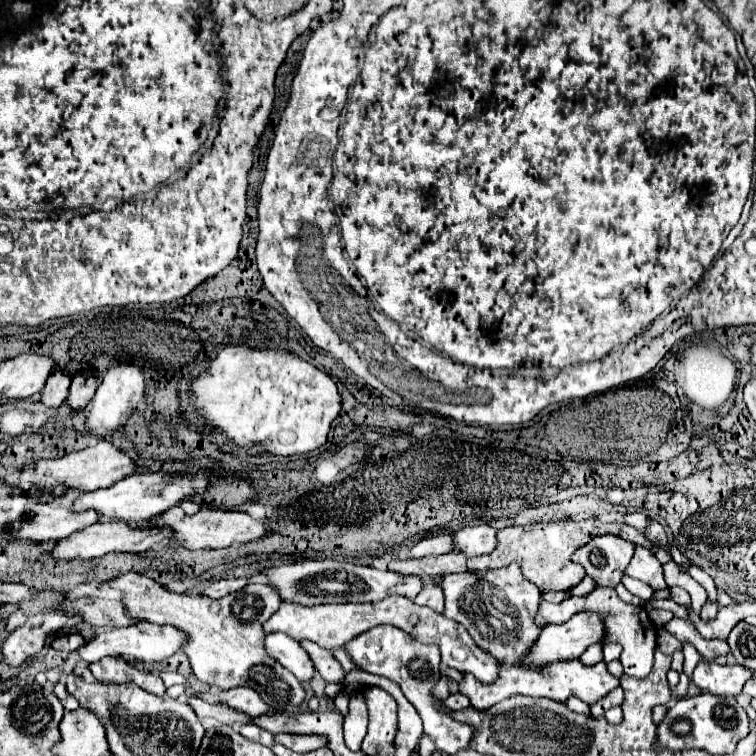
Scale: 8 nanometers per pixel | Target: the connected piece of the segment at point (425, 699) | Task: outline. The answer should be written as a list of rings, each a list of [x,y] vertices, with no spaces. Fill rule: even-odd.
[[[375,626],[371,630],[359,634],[351,642],[347,642],[345,650],[351,656],[351,660],[357,664],[357,668],[371,672],[371,674],[387,676],[389,680],[393,680],[401,686],[407,700],[411,700],[411,704],[417,708],[417,712],[423,720],[423,728],[435,740],[435,746],[439,752],[455,754],[463,748],[469,748],[473,728],[469,724],[453,720],[451,708],[443,708],[443,700],[435,698],[435,694],[433,694],[433,688],[441,676],[439,648],[421,644],[413,636],[409,636],[407,632],[403,632],[395,626]]]

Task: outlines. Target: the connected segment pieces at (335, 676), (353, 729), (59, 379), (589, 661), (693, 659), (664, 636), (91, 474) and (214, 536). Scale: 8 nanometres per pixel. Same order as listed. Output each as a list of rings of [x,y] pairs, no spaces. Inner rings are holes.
[[[301,640],[299,642],[301,648],[307,650],[307,654],[311,656],[315,668],[319,670],[319,674],[327,680],[327,682],[341,682],[345,672],[341,668],[341,664],[333,658],[333,654],[321,646],[317,646],[315,642],[309,642],[309,640]]]
[[[351,696],[349,714],[345,716],[345,744],[349,750],[361,750],[363,736],[367,734],[367,708],[361,696]]]
[[[57,368],[47,380],[47,386],[41,394],[41,400],[51,408],[59,406],[67,398],[67,388],[71,386],[71,380],[73,380],[73,376],[67,368]]]
[[[589,646],[583,654],[581,654],[581,658],[579,658],[583,664],[587,664],[587,666],[593,666],[593,664],[597,664],[597,662],[601,662],[603,660],[603,652],[601,652],[601,646]]]
[[[683,644],[683,655],[684,655],[684,664],[683,671],[689,674],[689,679],[691,679],[693,674],[693,668],[699,664],[699,660],[701,660],[701,656],[699,656],[699,652],[691,646],[691,644]]]
[[[662,628],[657,631],[657,649],[673,655],[675,651],[682,650],[682,643]]]
[[[99,440],[93,448],[85,448],[79,452],[65,454],[63,458],[55,460],[39,460],[35,470],[25,468],[19,476],[17,486],[23,490],[29,490],[31,486],[37,488],[49,488],[53,496],[61,496],[63,488],[81,488],[85,492],[93,492],[97,488],[107,488],[115,484],[115,480],[123,480],[127,476],[133,476],[137,472],[137,464],[133,458],[129,458],[121,448],[111,444],[109,440]]]
[[[179,506],[169,508],[163,512],[159,518],[153,518],[149,526],[169,526],[175,530],[175,536],[171,538],[173,548],[189,548],[189,550],[199,550],[199,548],[227,548],[233,542],[247,544],[253,540],[259,540],[267,536],[267,518],[255,520],[247,512],[231,512],[231,510],[217,510],[217,508],[201,508],[197,514],[189,516],[185,514]]]

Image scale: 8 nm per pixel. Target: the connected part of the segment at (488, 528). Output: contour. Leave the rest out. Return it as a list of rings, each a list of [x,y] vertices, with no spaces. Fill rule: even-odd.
[[[481,524],[481,526],[473,526],[473,528],[463,528],[459,532],[455,532],[453,540],[455,546],[459,548],[459,552],[463,552],[465,556],[481,556],[485,552],[493,552],[497,546],[497,532],[499,528],[491,526],[491,524]]]

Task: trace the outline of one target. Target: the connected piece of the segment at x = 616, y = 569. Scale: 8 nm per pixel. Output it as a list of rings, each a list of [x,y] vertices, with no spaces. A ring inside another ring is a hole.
[[[597,536],[585,546],[577,548],[571,560],[575,560],[575,564],[581,564],[599,586],[613,588],[621,582],[625,566],[633,556],[635,546],[631,546],[633,544],[623,540],[621,536]]]

